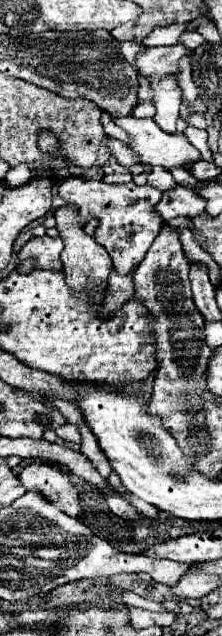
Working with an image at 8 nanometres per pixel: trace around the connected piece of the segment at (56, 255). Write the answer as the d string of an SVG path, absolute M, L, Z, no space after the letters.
M40 236L40 238L30 238L18 252L18 264L24 264L26 260L36 260L36 268L46 268L46 270L62 270L62 240L50 238L50 236Z

